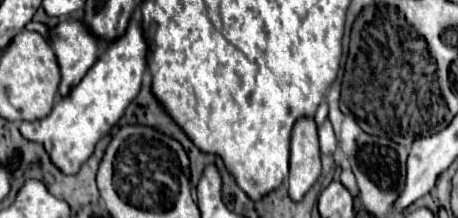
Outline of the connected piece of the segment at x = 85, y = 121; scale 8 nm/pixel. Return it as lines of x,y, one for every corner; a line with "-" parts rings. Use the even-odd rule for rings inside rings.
131,21
127,33
101,49
97,63
87,71
69,97
55,103
53,111
39,121
23,121
19,131
29,141
45,145
51,161
63,173
77,173
81,163
93,153
95,143
119,121
127,105
139,95
141,77
147,71
147,41
139,21

